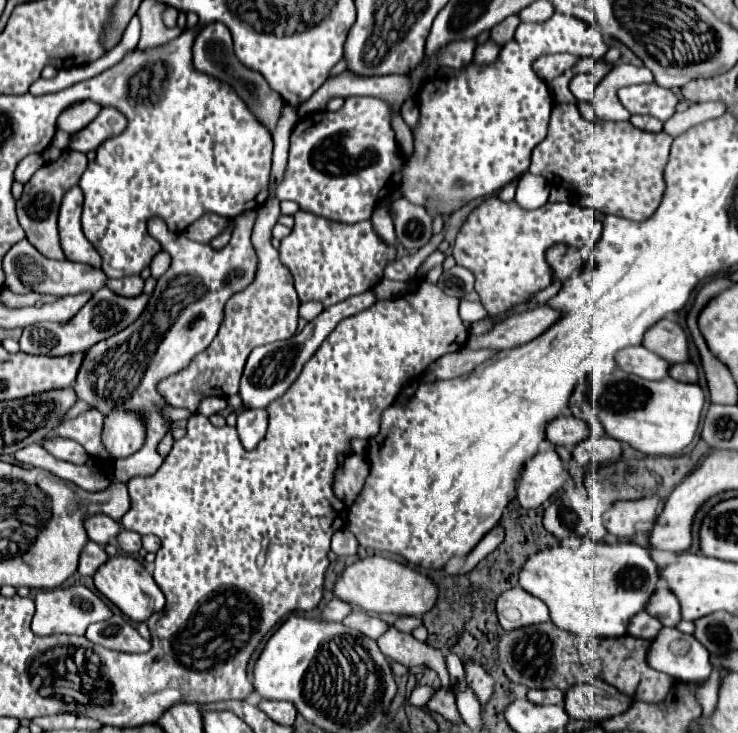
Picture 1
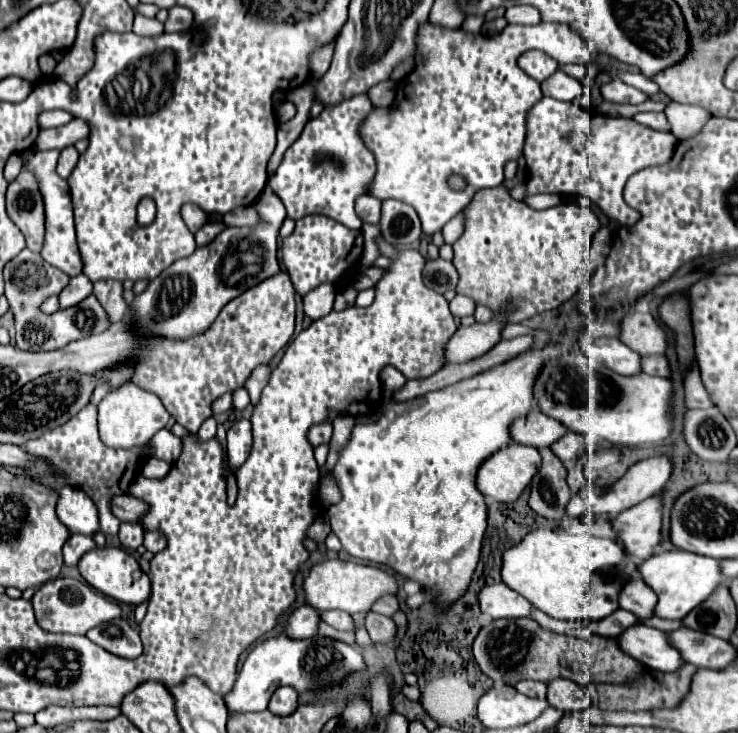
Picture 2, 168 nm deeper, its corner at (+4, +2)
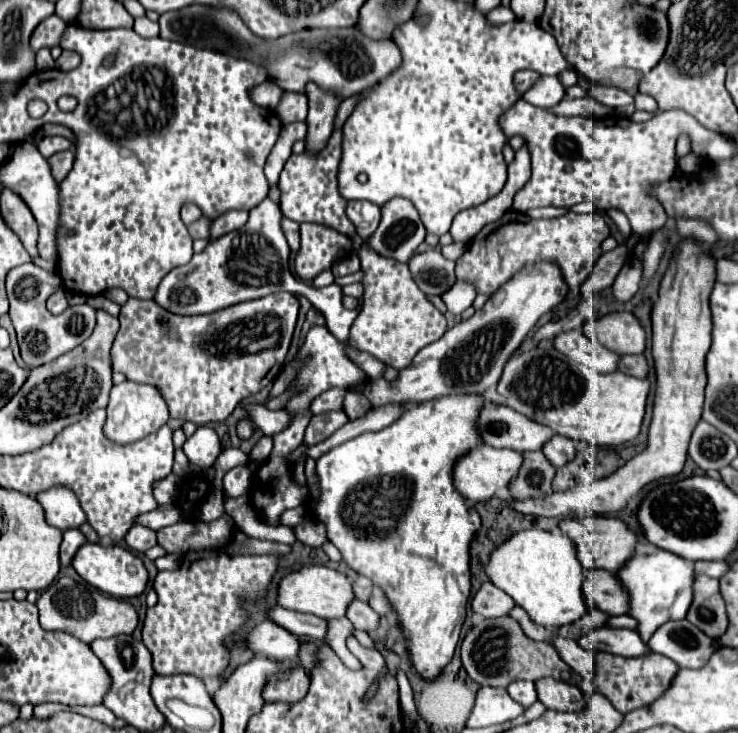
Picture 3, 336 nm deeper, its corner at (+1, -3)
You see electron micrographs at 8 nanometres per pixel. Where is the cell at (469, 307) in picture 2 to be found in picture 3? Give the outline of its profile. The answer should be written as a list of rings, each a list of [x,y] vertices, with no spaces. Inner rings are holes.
[[[455,281],[455,285],[441,295],[441,299],[449,313],[461,315],[467,307],[473,305],[475,295],[477,295],[477,289],[471,281]]]

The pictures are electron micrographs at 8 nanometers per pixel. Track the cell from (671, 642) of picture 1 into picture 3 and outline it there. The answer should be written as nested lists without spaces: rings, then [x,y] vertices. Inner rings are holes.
[[[599,627],[589,635],[582,636],[577,641],[583,649],[607,651],[621,657],[639,657],[649,651],[649,647],[641,641],[637,631],[633,629],[613,629],[613,627]]]

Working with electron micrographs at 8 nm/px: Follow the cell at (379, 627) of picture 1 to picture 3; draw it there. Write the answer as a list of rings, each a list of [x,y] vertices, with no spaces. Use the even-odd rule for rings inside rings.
[[[279,605],[267,609],[265,617],[269,621],[273,621],[275,625],[283,627],[285,631],[293,633],[293,635],[309,635],[309,637],[313,637],[317,641],[321,641],[325,637],[325,631],[327,631],[327,621],[323,621],[323,619],[319,619],[315,615],[283,609]]]

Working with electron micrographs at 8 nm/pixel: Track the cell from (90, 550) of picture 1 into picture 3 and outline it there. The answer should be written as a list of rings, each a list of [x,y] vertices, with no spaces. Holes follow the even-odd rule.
[[[67,529],[63,531],[63,541],[61,541],[61,565],[69,565],[77,549],[85,543],[87,539],[79,529]]]

